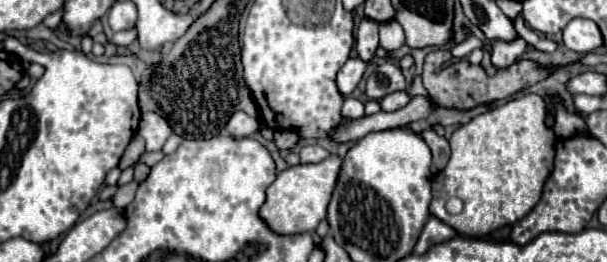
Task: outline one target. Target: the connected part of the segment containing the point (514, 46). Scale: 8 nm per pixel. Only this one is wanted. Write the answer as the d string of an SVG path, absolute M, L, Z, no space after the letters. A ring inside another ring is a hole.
M519 37L517 41L495 41L493 43L493 55L491 61L495 65L495 69L507 69L511 67L523 53L527 51L527 43Z

